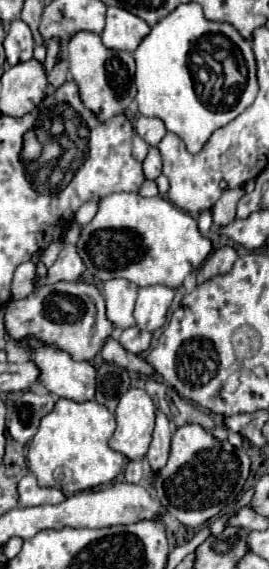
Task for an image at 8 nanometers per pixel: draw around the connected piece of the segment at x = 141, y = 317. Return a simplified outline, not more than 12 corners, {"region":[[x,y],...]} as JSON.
{"region":[[165,285],[141,287],[137,327],[163,327],[175,291]]}

